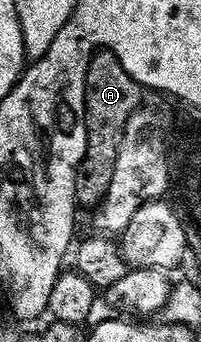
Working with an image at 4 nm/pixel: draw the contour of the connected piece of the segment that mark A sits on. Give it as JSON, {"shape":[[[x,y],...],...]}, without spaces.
{"shape":[[[98,49],[89,57],[85,68],[85,93],[83,96],[83,130],[85,152],[77,165],[75,197],[83,208],[96,208],[111,185],[111,172],[115,170],[115,157],[119,157],[119,145],[131,113],[142,106],[143,88],[136,83],[111,52]]]}

